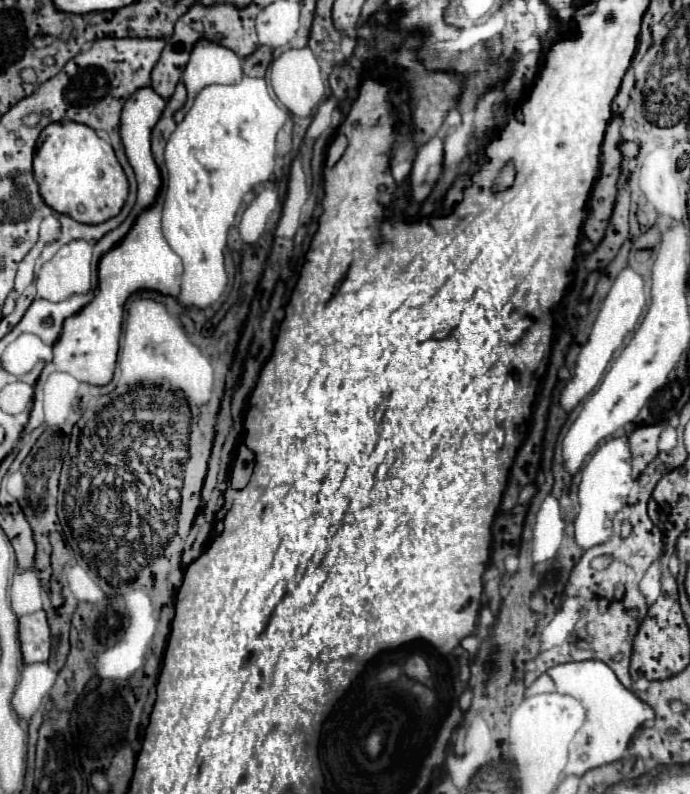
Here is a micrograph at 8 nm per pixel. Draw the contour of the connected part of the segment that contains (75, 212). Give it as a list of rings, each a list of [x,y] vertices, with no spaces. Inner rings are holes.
[[[53,122],[41,130],[43,142],[35,152],[33,168],[35,180],[39,184],[39,192],[47,206],[51,206],[59,214],[67,214],[81,224],[101,224],[119,214],[127,200],[127,176],[121,164],[115,158],[115,152],[109,142],[97,136],[97,132],[79,122]]]

